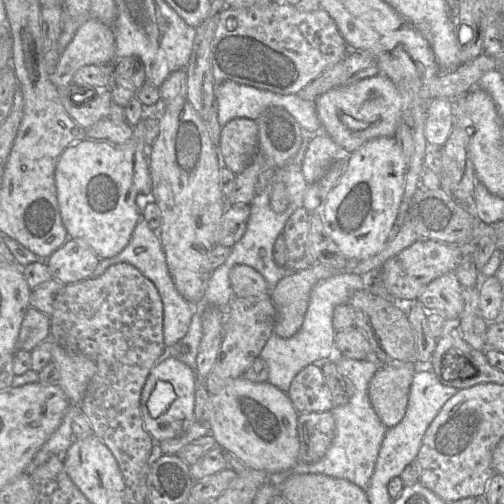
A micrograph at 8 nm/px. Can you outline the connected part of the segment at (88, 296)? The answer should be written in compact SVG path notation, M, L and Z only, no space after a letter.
M118 263L109 266L104 273L96 277L89 277L87 279L64 285L62 290L58 293L54 301L54 311L50 315L51 329L50 339L62 346L66 351L72 354L85 355L92 359L97 370L95 375L89 381L83 400L79 405L79 409L86 416L91 428L92 433L97 436L111 451L116 459L121 474L124 479L124 483L128 488L135 487L140 479L140 474L143 473L149 465L155 460L155 455L162 455L163 453L159 449L159 445L152 439L149 432L144 427L143 418L141 415L140 397L141 391L145 384L145 381L151 372L152 368L156 365L156 361L165 349L163 340L163 304L158 293L157 288L148 278L146 278L136 267L129 263Z

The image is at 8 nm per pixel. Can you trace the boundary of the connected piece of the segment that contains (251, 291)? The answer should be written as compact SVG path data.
M245 264L235 265L229 273L234 296L251 297L270 293L271 287L266 279L253 267Z

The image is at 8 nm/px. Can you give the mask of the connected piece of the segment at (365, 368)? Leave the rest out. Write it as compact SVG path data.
M341 357L335 363L343 378L352 383L352 394L346 404L334 406L331 410L336 426L332 444L325 455L313 463L298 461L287 470L269 474L267 481L278 489L289 477L307 473L345 479L365 491L369 486L378 453L388 428L382 423L371 405L368 386L376 371L384 364L379 363L374 357L364 360Z

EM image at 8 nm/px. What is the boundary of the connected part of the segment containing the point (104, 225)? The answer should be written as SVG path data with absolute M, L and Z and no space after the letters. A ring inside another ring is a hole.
M132 137L124 144L85 139L69 145L59 158L55 183L61 219L69 238L89 246L100 259L119 254L142 219L142 205L151 199L149 148Z

